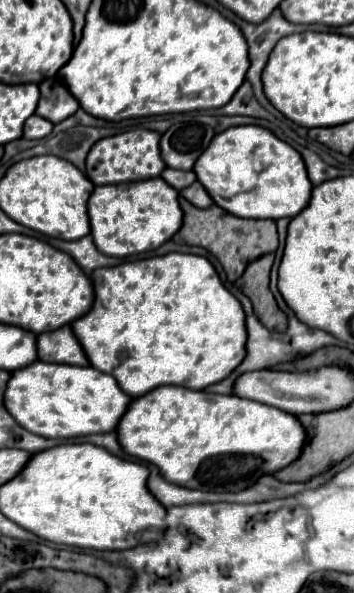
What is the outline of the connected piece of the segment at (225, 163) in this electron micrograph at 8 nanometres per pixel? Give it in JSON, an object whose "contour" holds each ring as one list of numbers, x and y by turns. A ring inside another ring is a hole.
{"contour":[[257,125,231,127,215,135,193,171,219,207,245,219,295,217,307,207,313,189,301,155,269,129]]}

